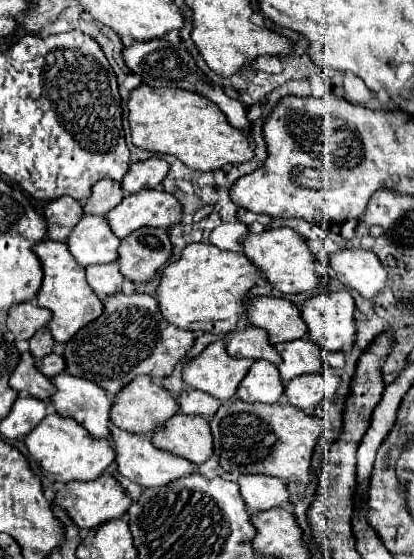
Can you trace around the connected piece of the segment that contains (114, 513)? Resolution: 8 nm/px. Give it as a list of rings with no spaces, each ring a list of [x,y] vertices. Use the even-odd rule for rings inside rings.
[[[103,473],[101,477],[93,479],[93,481],[71,481],[65,483],[63,489],[59,489],[55,493],[55,505],[59,505],[61,509],[67,511],[67,515],[73,519],[73,523],[79,529],[95,529],[111,519],[119,519],[127,513],[127,509],[131,507],[131,497],[129,493],[123,489],[123,485],[109,473]]]

